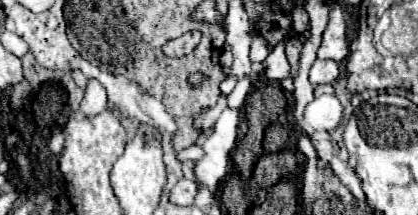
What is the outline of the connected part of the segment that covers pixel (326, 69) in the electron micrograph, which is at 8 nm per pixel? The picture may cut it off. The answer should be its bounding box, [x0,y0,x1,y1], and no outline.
[309,59,339,85]

